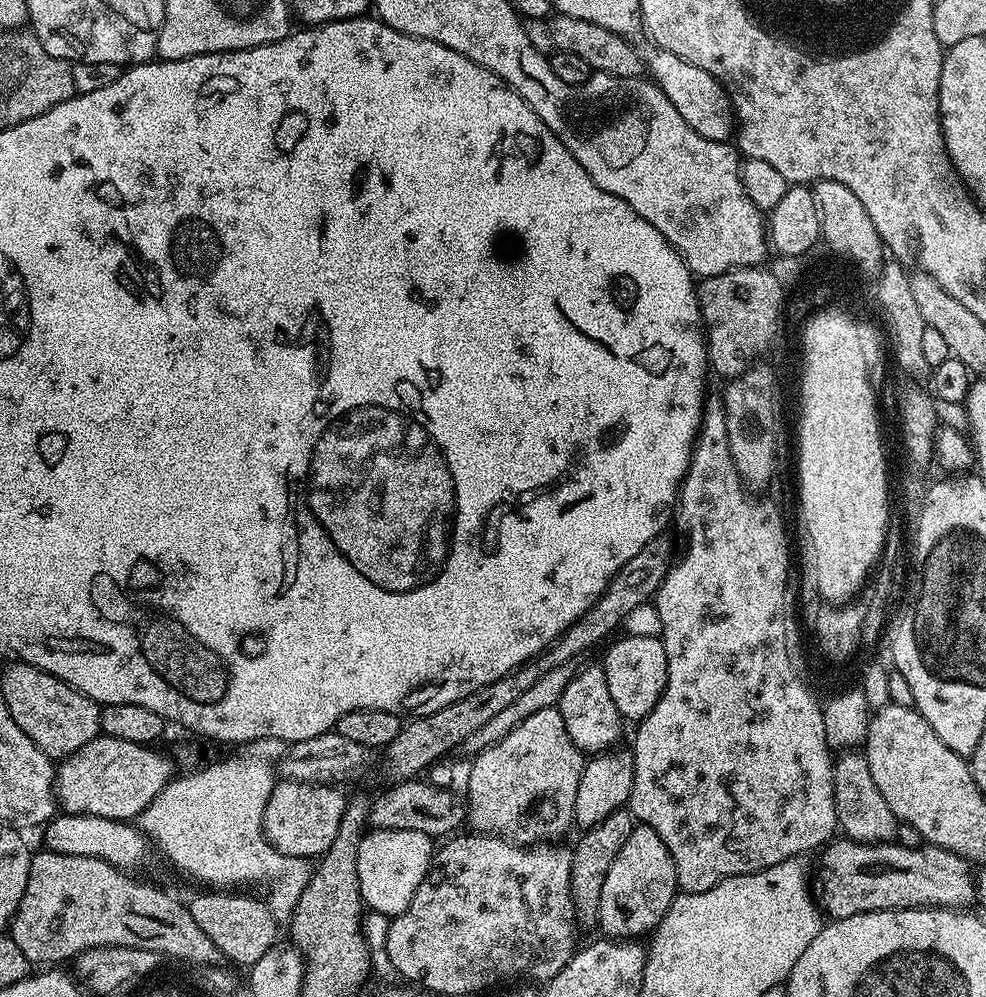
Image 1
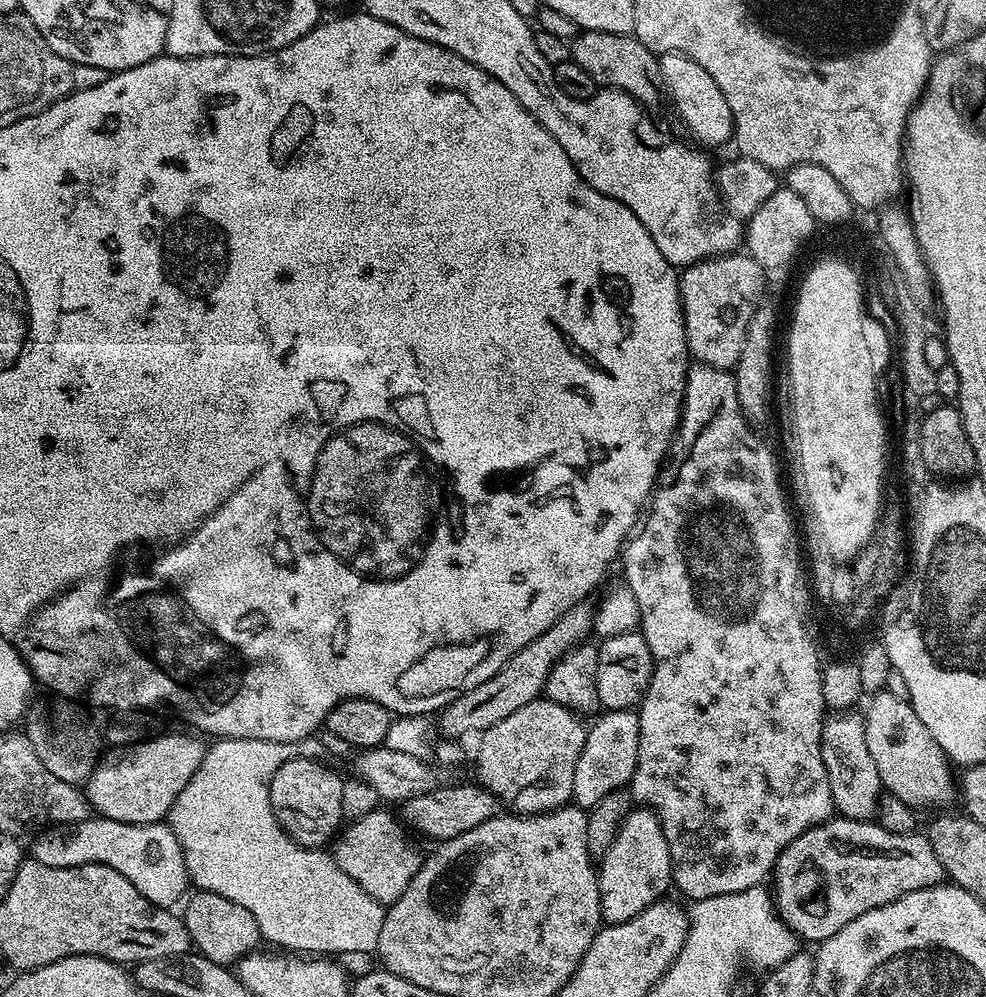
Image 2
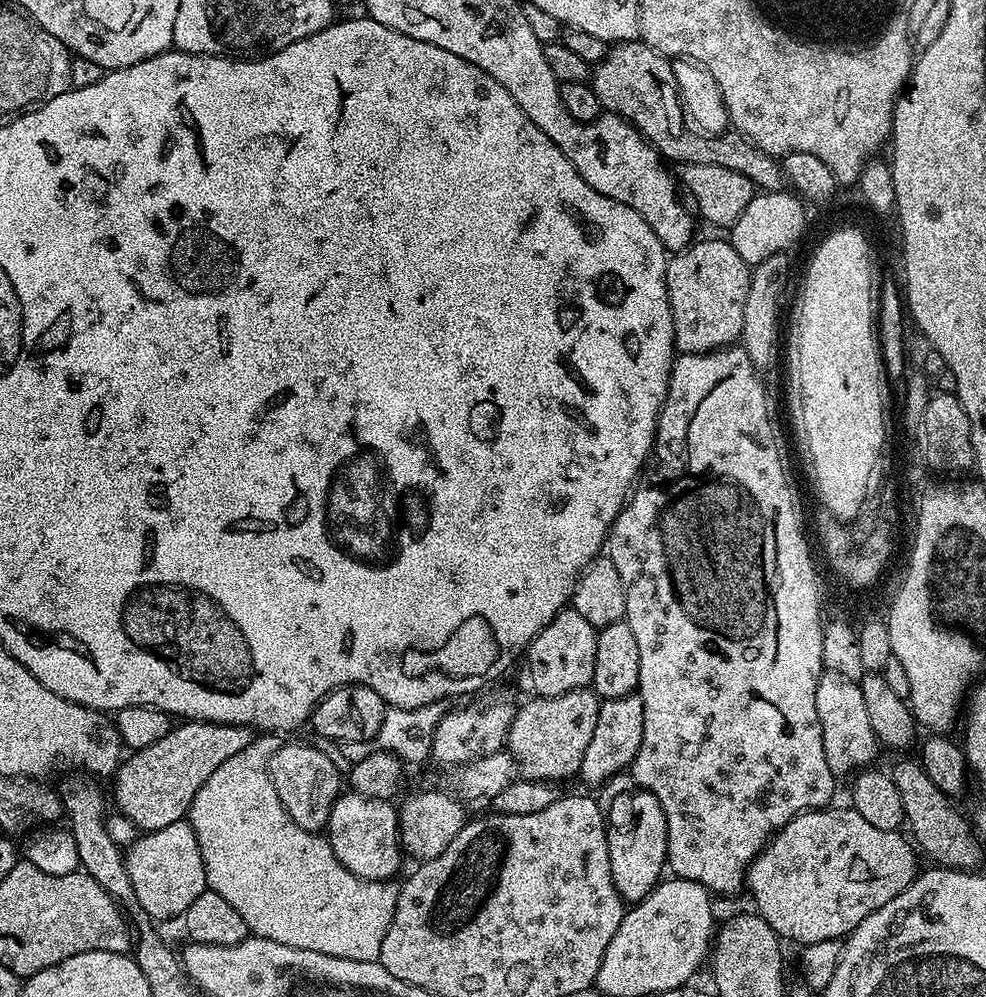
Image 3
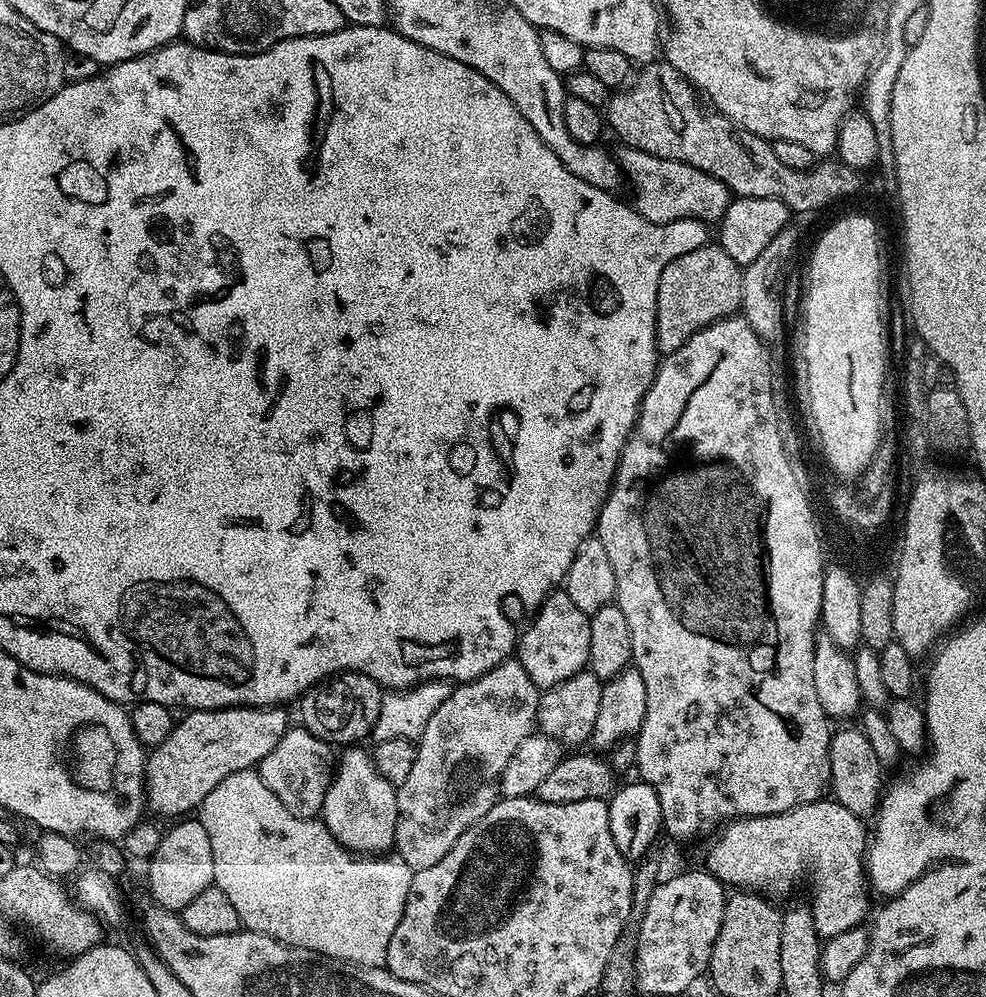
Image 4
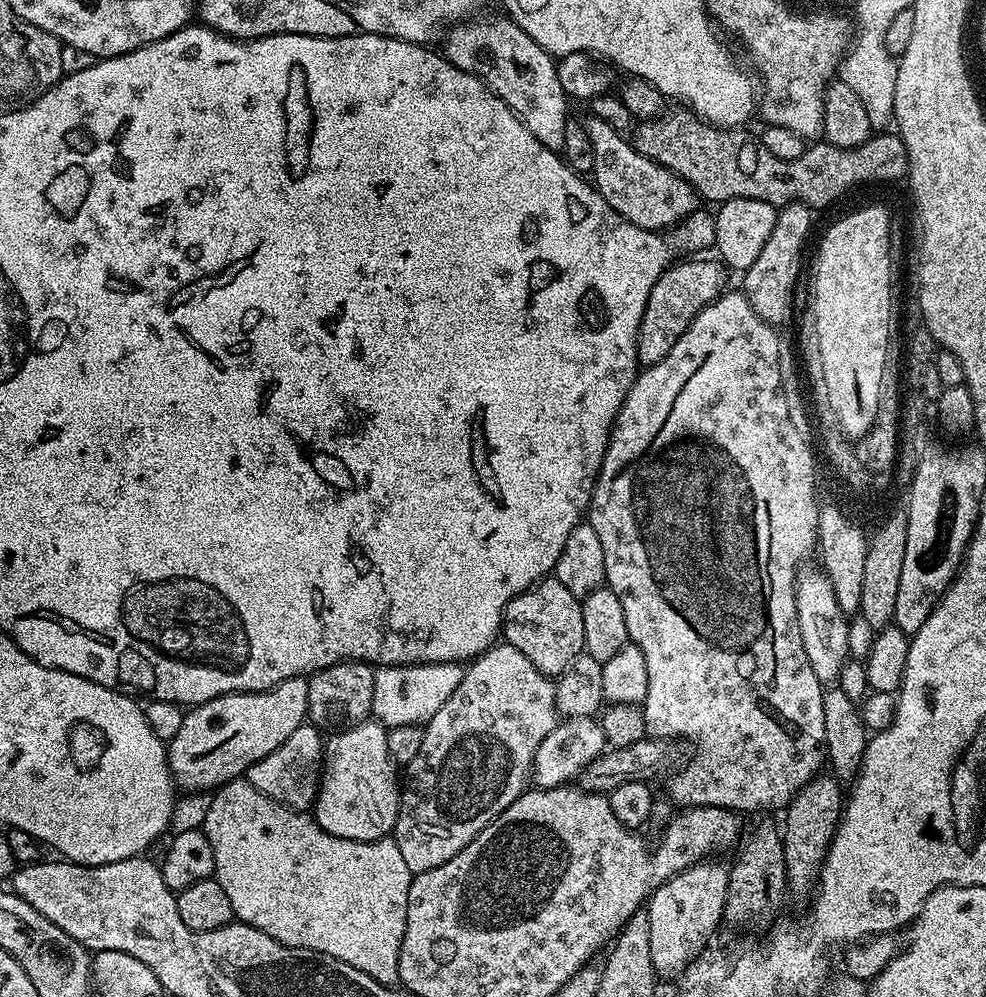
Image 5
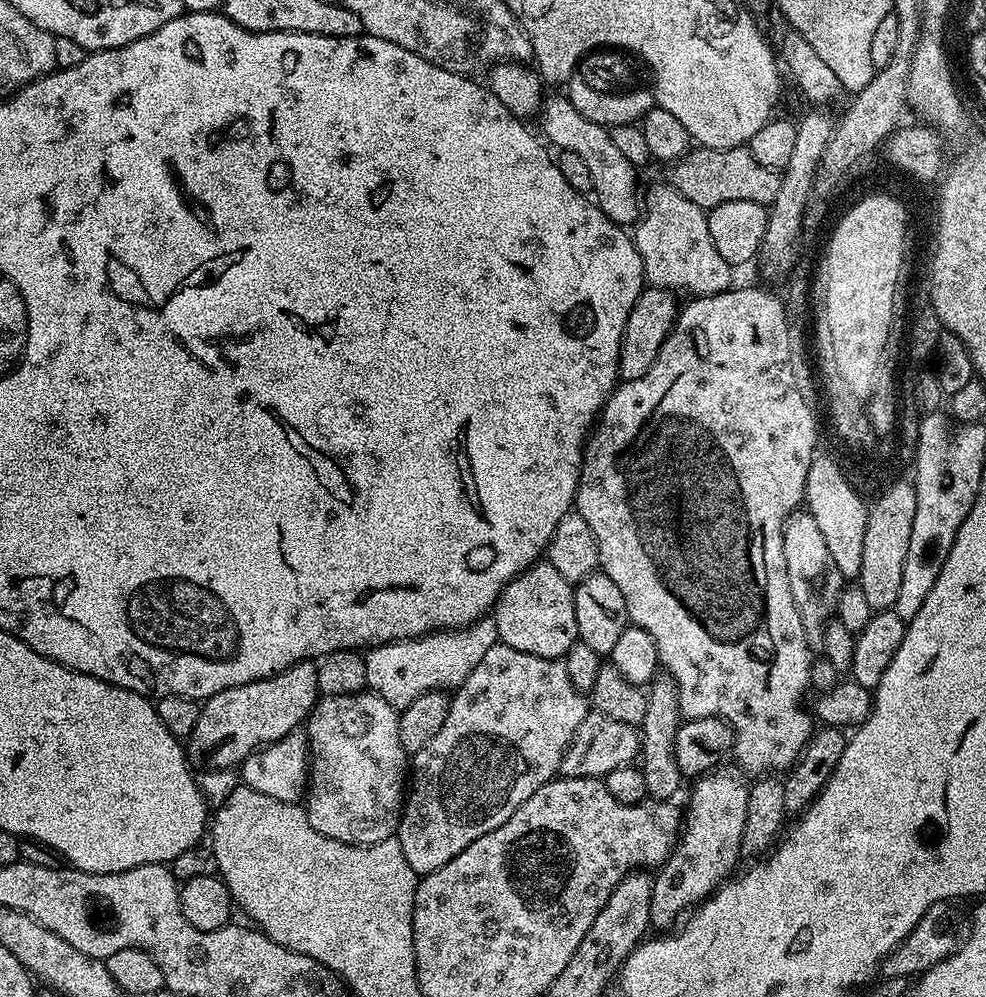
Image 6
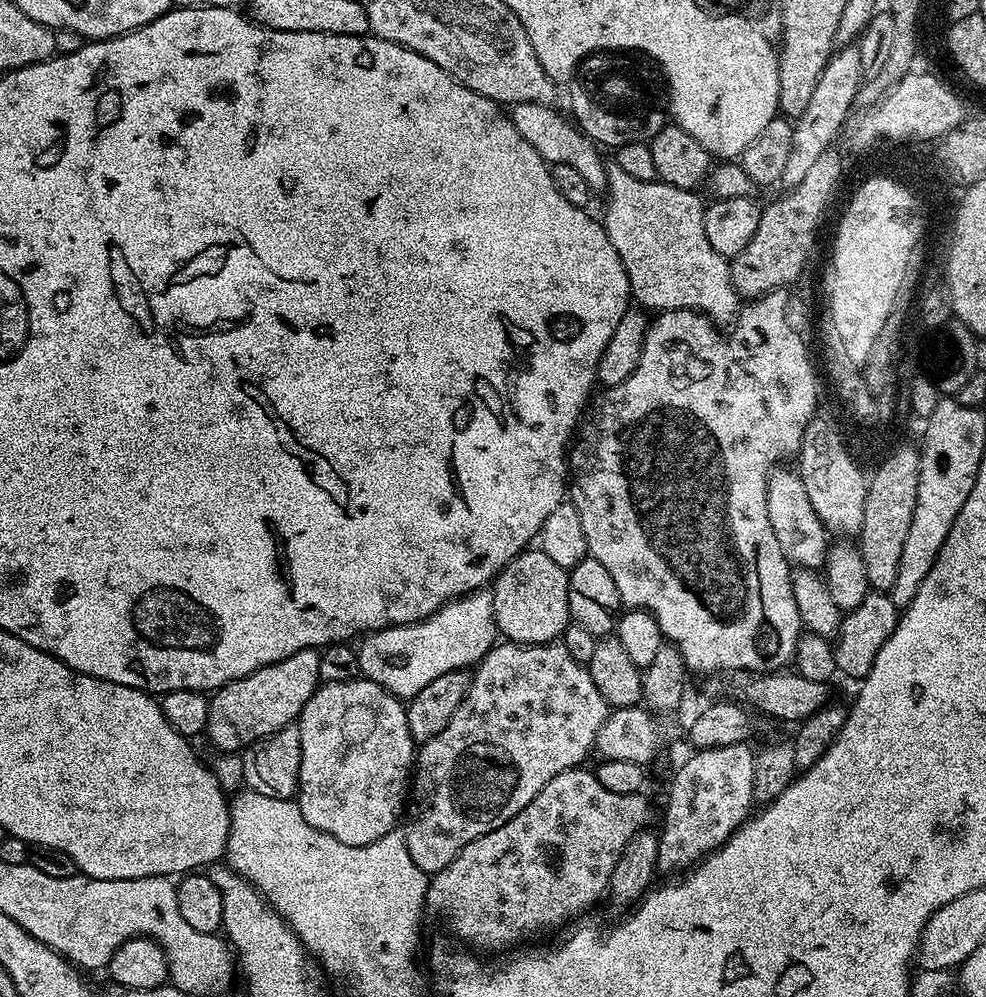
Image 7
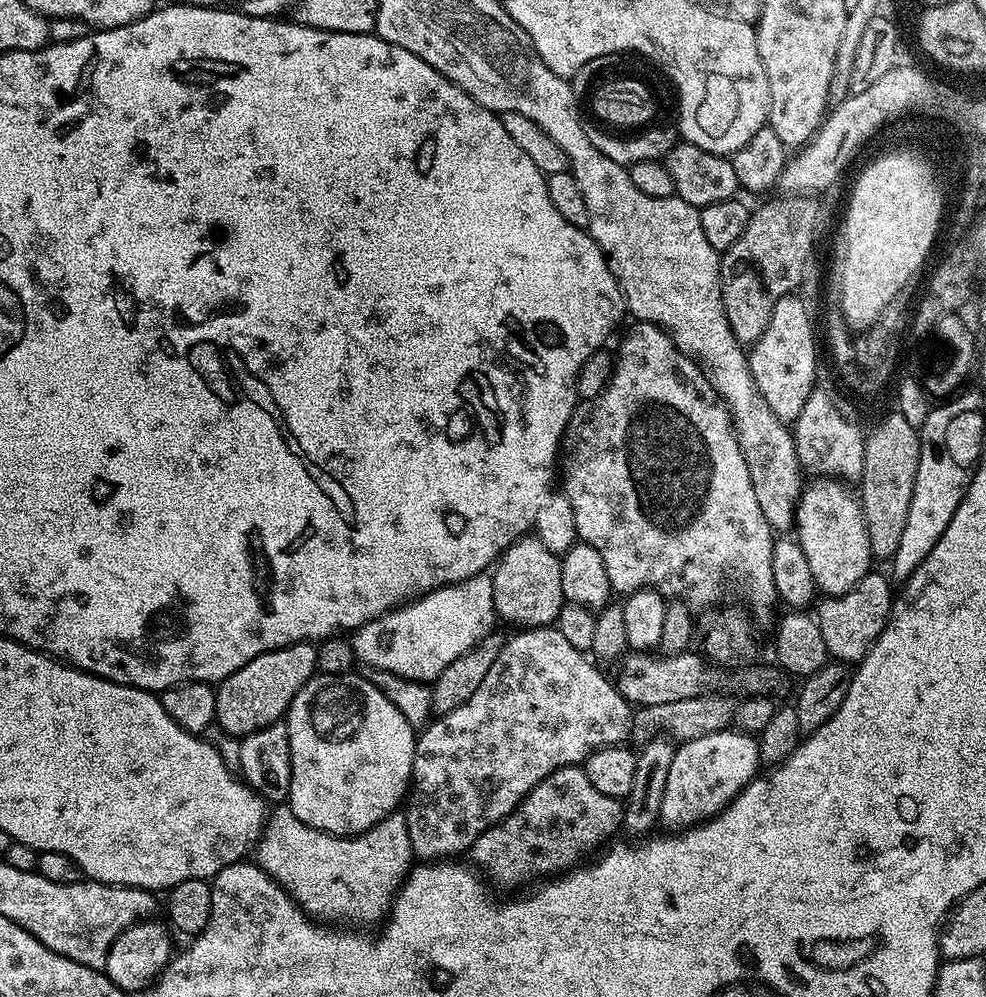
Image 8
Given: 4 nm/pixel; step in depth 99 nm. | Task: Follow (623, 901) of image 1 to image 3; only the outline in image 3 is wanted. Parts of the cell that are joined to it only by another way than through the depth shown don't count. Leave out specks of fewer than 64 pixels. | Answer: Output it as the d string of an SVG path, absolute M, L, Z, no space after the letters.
M637 790L618 794L618 798L607 805L606 820L612 881L620 899L634 905L649 896L665 875L668 858L666 814L662 802L658 802L654 794Z

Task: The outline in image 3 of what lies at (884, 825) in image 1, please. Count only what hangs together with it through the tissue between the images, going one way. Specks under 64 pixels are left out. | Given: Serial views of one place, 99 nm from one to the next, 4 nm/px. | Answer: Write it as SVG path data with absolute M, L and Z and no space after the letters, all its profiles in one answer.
M821 671L814 702L818 706L818 722L822 722L826 766L830 766L832 773L840 778L869 767L875 761L872 759L876 756L878 741L874 726L870 726L870 717L866 714L866 702L862 699L859 683L837 672Z

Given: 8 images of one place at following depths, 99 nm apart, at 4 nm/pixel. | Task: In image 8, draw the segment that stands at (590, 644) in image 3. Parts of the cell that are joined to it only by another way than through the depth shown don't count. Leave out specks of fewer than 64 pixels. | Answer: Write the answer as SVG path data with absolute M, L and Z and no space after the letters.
M525 534L514 541L500 555L491 569L494 586L494 606L501 621L513 620L521 629L546 628L555 625L558 614L566 602L562 594L560 557L550 554L535 534Z

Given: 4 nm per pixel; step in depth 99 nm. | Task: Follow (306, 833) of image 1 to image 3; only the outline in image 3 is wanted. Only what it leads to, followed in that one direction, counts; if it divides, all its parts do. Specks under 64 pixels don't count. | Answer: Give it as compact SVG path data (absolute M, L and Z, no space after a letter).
M281 743L280 749L270 758L270 774L274 782L274 790L278 790L278 798L302 826L302 830L320 832L327 829L330 810L334 806L337 796L341 795L340 780L342 784L342 772L339 772L337 761L326 758L326 754L315 743L313 744L288 744Z

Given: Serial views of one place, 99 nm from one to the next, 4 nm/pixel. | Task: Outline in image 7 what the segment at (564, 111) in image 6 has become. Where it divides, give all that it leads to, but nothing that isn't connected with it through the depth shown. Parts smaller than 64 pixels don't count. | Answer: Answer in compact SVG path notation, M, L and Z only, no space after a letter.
M522 102L513 104L510 108L510 115L518 134L538 150L538 154L549 165L566 164L574 166L574 170L582 173L582 178L592 187L593 193L600 194L608 186L608 168L604 160L599 156L597 145L585 136L575 123L567 115L564 116L552 104L539 104L538 102Z

